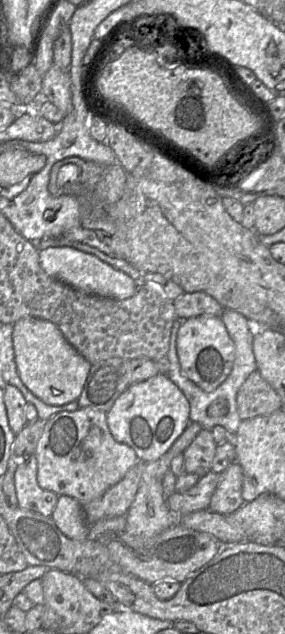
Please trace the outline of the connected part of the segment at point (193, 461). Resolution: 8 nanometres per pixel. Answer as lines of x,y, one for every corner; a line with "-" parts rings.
202,428
182,453
185,472
196,474
200,478
211,472
216,447
211,430

